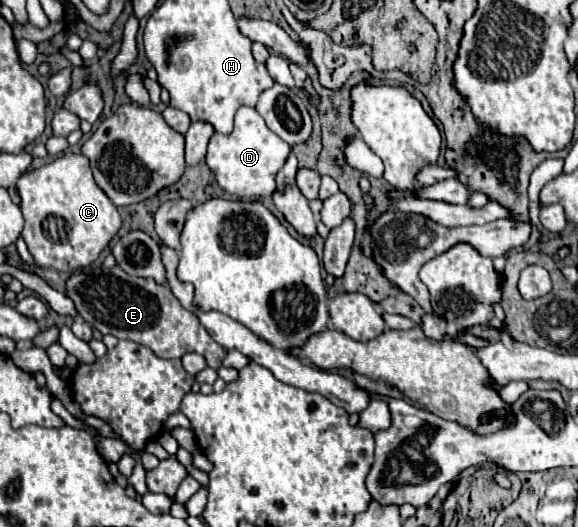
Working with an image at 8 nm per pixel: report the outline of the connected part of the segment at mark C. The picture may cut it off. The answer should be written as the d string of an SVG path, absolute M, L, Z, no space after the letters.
M62 155L40 169L26 171L16 187L22 197L22 237L38 267L52 267L64 273L88 267L108 247L122 225L116 205L94 183L90 163L84 155Z

